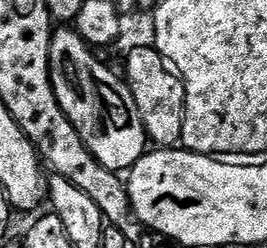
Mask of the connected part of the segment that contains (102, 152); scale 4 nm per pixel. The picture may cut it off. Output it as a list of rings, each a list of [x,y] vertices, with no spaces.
[[[59,26],[51,33],[49,46],[49,66],[51,67],[51,81],[53,90],[57,94],[57,102],[61,110],[73,122],[77,134],[85,142],[85,146],[97,158],[97,162],[111,172],[126,173],[148,151],[149,141],[147,131],[141,122],[141,114],[137,110],[137,102],[133,102],[131,87],[122,75],[110,72],[95,56],[91,45],[86,44],[79,33],[71,26]]]

